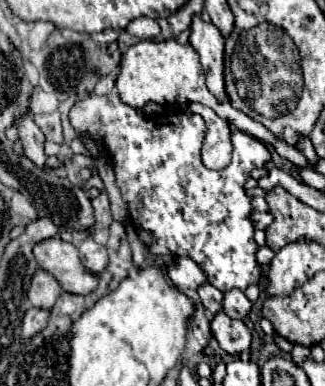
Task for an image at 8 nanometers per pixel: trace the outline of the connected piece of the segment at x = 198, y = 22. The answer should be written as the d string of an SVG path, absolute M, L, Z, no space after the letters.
M201 16L193 18L191 24L191 46L199 54L199 62L207 76L207 88L223 104L227 102L227 92L223 90L223 36L221 32L205 22Z

